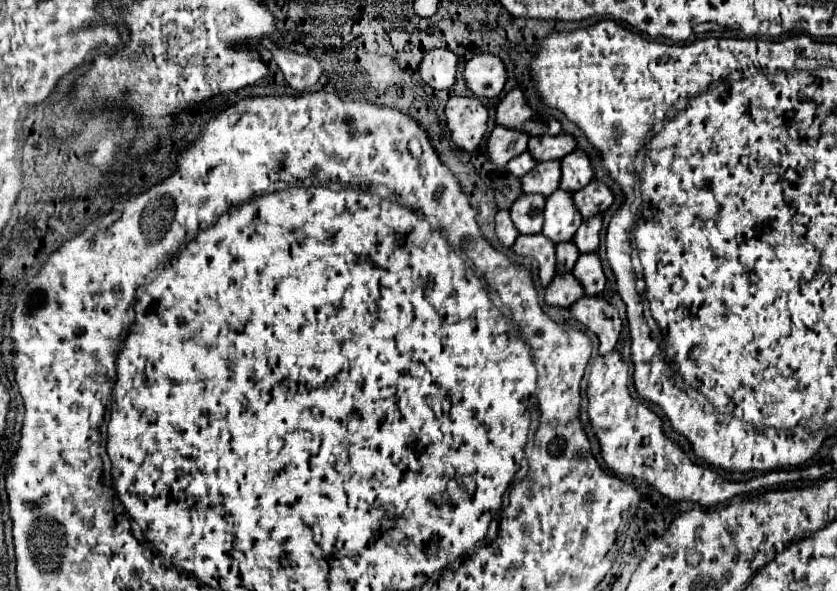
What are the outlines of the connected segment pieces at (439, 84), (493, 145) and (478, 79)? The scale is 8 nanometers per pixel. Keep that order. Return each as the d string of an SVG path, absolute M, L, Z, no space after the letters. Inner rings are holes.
M432 49L424 55L418 73L432 89L448 89L456 77L456 55L448 49Z
M494 127L486 139L488 159L494 167L504 167L512 157L526 151L528 137L524 133L512 133L512 129Z
M474 55L462 75L476 97L496 97L506 83L504 63L494 55Z

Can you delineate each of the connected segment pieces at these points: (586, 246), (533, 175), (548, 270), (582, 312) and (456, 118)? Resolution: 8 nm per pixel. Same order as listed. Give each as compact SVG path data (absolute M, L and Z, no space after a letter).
M592 217L580 225L580 229L574 235L574 243L580 253L594 253L598 249L600 227L602 227L602 217Z
M548 161L536 165L528 175L522 177L522 193L552 195L560 183L560 161Z
M542 233L538 235L520 235L512 245L512 251L520 257L534 259L538 263L538 279L540 285L546 287L556 273L556 257L554 245Z
M582 297L570 307L570 313L578 323L582 323L596 335L600 343L600 355L606 355L614 349L622 321L618 317L618 311L610 303L600 297Z
M450 97L444 109L450 139L464 151L474 151L486 133L488 111L476 97Z

